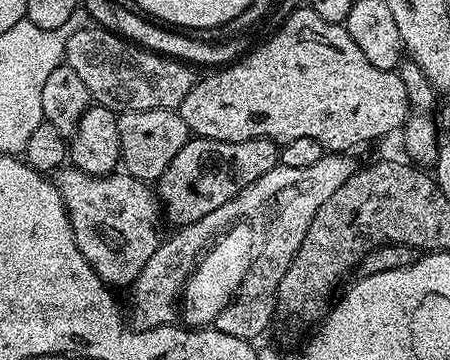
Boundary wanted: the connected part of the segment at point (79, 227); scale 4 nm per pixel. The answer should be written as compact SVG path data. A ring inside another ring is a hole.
M66 169L56 186L66 206L80 253L111 288L129 288L140 277L144 265L160 242L160 200L151 184L125 173L89 175Z

